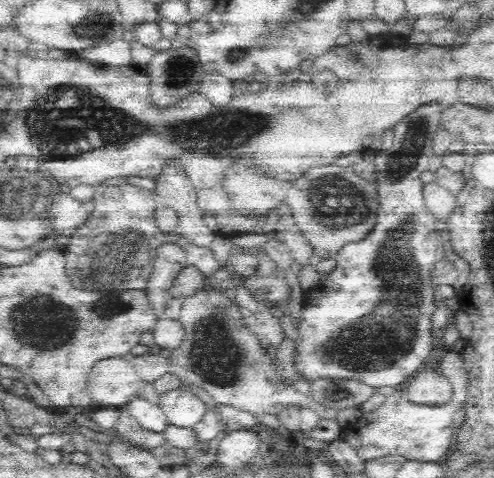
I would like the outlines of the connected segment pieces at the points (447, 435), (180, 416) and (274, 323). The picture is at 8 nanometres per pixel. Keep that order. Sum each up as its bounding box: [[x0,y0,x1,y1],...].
[[343,350,468,462],[157,386,207,429],[244,308,284,349]]

